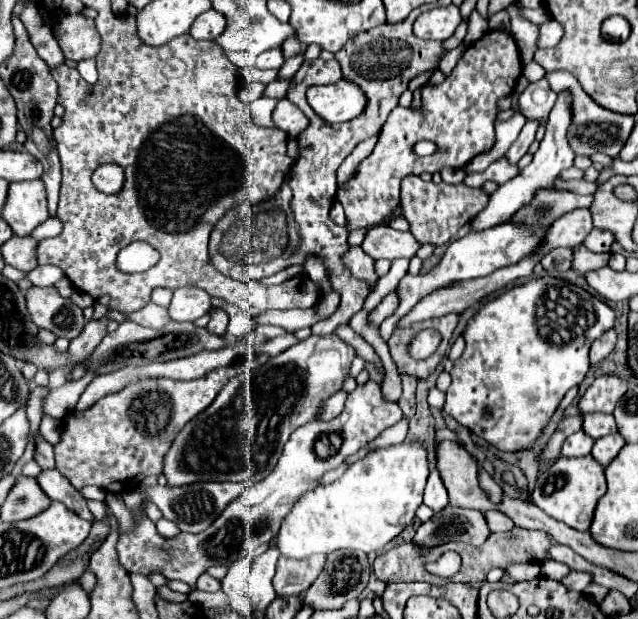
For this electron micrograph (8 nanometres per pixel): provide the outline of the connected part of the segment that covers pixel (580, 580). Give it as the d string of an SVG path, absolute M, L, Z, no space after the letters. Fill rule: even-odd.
M569 573L569 575L565 575L565 579L561 579L561 583L563 583L567 589L583 591L583 589L591 583L591 575L589 575L589 573Z

